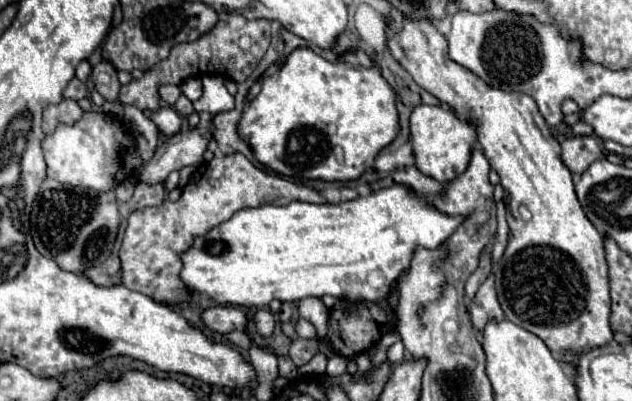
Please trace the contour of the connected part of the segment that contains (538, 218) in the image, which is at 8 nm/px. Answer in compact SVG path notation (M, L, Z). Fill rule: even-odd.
M387 17L387 49L393 59L399 61L409 75L415 79L419 87L433 93L441 103L451 105L459 117L477 121L477 137L479 147L493 171L497 171L501 179L501 187L505 191L507 205L507 223L509 223L509 243L507 249L493 269L497 299L507 315L507 319L533 335L537 335L553 353L555 359L563 357L567 347L577 351L593 349L605 345L613 339L613 331L609 327L609 277L607 277L607 261L603 251L603 235L593 227L593 223L583 213L583 207L573 191L573 177L567 165L561 159L561 145L553 137L553 129L545 125L537 103L527 93L505 93L503 89L493 89L485 85L481 77L469 73L463 65L457 65L447 51L447 39L435 29L431 21L413 21L413 17L403 17L403 25L397 27L393 17ZM519 207L527 207L531 211L531 219L523 221L519 215Z

